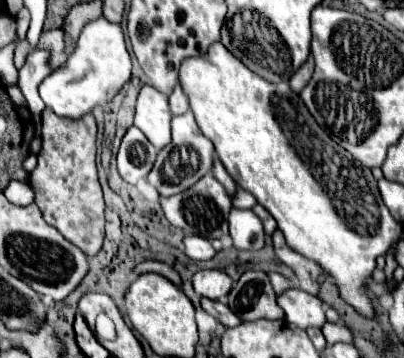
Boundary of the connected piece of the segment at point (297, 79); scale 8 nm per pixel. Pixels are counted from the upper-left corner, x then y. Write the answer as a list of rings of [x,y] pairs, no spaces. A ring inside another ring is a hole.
[[[310,55],[308,61],[290,77],[290,87],[292,87],[292,91],[300,93],[302,87],[304,87],[304,85],[308,83],[308,79],[312,77],[312,73],[314,73],[314,59],[312,59],[312,55]]]

